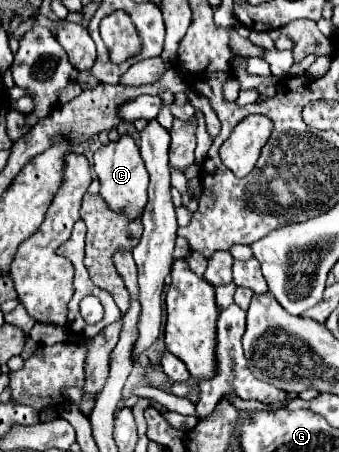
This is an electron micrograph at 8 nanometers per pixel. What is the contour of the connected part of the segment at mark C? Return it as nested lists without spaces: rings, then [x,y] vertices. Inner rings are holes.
[[[120,136],[116,142],[104,144],[94,154],[94,172],[100,180],[100,194],[108,202],[108,206],[116,212],[124,210],[128,218],[136,218],[142,214],[148,202],[148,170],[144,168],[144,160],[140,156],[140,148],[136,146],[132,136]]]

